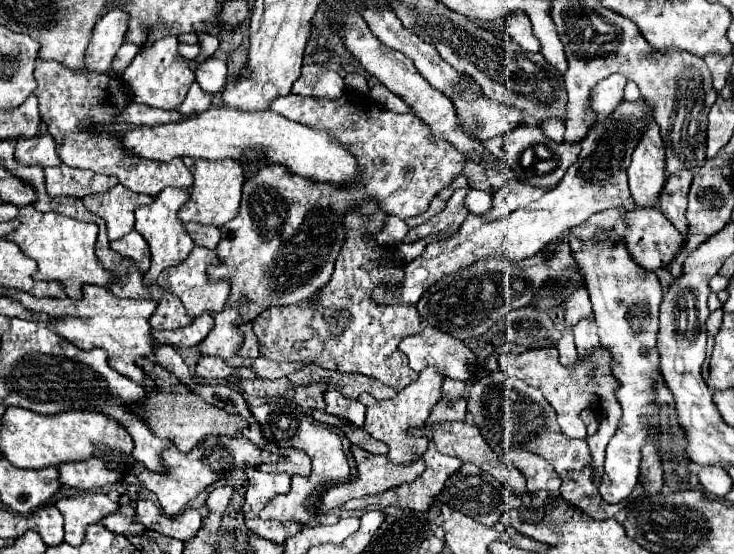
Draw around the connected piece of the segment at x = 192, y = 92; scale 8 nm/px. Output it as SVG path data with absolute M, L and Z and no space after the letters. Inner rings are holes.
M195 81L195 83L191 85L191 89L189 89L189 93L187 93L187 97L185 97L185 101L183 101L181 105L177 105L175 111L183 113L183 115L201 113L201 111L205 111L205 109L211 107L211 101L213 101L213 97L211 97L211 95L205 95L205 93L201 91L199 83Z

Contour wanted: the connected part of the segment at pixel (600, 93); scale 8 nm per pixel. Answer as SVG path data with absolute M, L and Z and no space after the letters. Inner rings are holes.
M611 75L607 79L601 79L593 91L591 91L591 109L595 111L597 119L609 117L617 105L623 101L623 87L625 87L625 77L621 75Z

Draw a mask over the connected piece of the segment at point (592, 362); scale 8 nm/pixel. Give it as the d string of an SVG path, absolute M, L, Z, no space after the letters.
M543 347L543 349L529 349L525 353L507 353L507 365L505 355L499 357L501 371L507 375L513 375L521 381L525 381L531 387L541 389L543 397L549 401L557 414L557 421L564 436L568 438L586 438L587 430L581 419L584 409L591 409L599 419L599 429L595 435L587 437L591 461L595 467L595 483L601 483L603 477L603 459L605 459L605 447L609 439L613 437L619 419L621 419L621 405L615 397L615 389L619 387L619 379L613 375L613 355L611 351L599 347L589 359L579 359L575 369L567 369L559 363L557 349L555 347Z

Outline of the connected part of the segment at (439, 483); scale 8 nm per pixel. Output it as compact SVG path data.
M429 441L429 447L423 455L427 469L423 471L423 475L413 481L413 483L405 483L399 487L393 487L377 497L363 497L363 505L379 505L379 507L387 507L387 505L397 505L403 509L417 509L417 511L427 511L433 503L433 499L441 493L443 485L447 483L447 479L457 471L457 467L461 467L461 459L457 457L449 457L449 455L441 455L435 447L433 441Z

